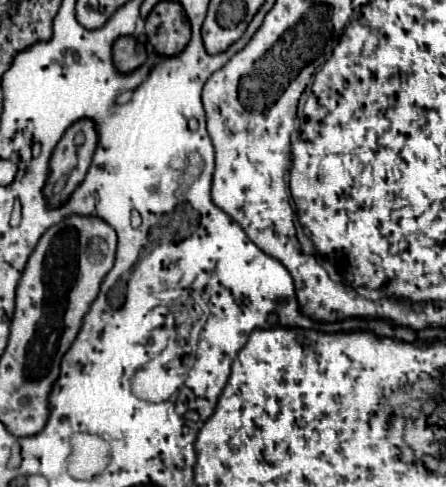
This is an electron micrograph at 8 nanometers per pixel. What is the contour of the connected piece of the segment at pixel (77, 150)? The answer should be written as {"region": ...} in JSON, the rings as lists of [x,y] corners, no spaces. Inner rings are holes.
{"region":[[[78,120],[76,124],[72,124],[66,130],[66,134],[62,136],[62,140],[58,142],[58,146],[52,152],[50,172],[48,172],[48,178],[44,184],[44,198],[46,198],[50,208],[64,206],[68,202],[70,194],[80,186],[80,182],[84,180],[84,176],[90,168],[96,144],[98,144],[98,134],[96,134],[96,128],[90,120]]]}

